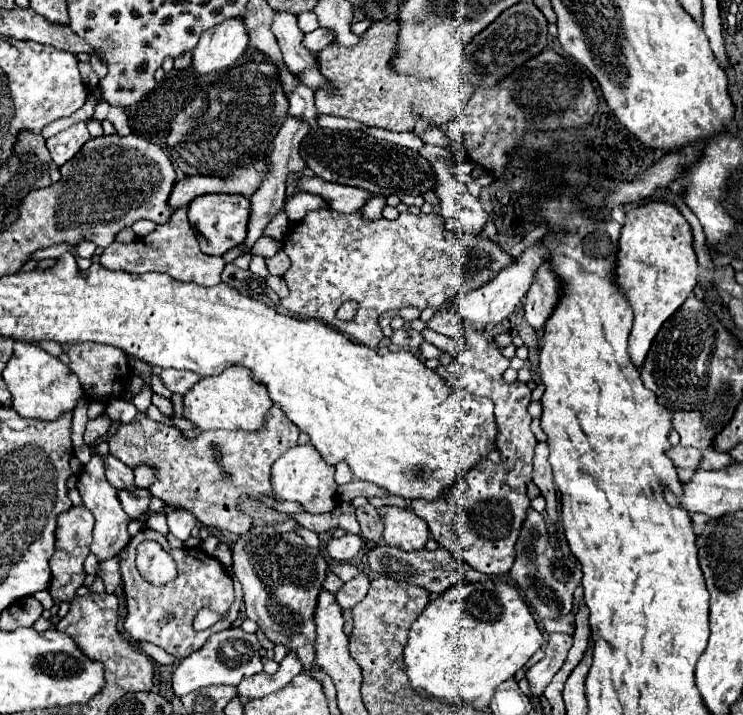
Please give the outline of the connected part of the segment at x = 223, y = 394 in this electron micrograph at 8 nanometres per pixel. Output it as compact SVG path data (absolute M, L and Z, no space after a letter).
M227 368L223 374L213 378L201 378L195 388L191 388L185 398L185 418L191 420L201 430L259 430L265 422L269 408L273 406L267 388L255 382L247 368Z

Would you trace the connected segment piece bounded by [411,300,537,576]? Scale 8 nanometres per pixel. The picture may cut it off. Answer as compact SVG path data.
M449 300L447 306L427 322L427 326L439 334L463 338L465 350L449 366L437 368L437 374L443 376L447 384L451 384L453 388L463 388L473 394L485 394L495 402L495 420L499 428L497 448L501 450L503 462L483 462L463 476L463 486L455 486L447 496L435 502L413 500L411 508L417 516L421 516L427 522L439 546L449 550L457 560L471 564L475 570L483 574L499 576L507 574L513 566L513 546L531 502L527 498L525 488L527 482L531 482L533 448L537 444L529 428L531 416L527 412L527 406L531 402L531 388L521 382L503 382L501 376L509 368L509 360L501 354L501 350L495 344L491 344L483 336L483 332L465 330L461 326L461 316L451 308L453 304L455 300Z

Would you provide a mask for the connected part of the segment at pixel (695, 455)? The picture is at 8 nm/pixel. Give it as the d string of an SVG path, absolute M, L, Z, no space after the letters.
M673 446L667 454L679 468L689 468L689 470L699 470L699 460L703 456L703 452L695 450L695 448L685 448L685 446Z

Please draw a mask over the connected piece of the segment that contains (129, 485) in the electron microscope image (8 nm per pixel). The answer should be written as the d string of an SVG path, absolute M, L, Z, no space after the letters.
M111 454L105 456L105 474L107 474L109 484L113 484L117 490L131 490L131 492L137 490L131 468L125 466L121 460L117 460Z

